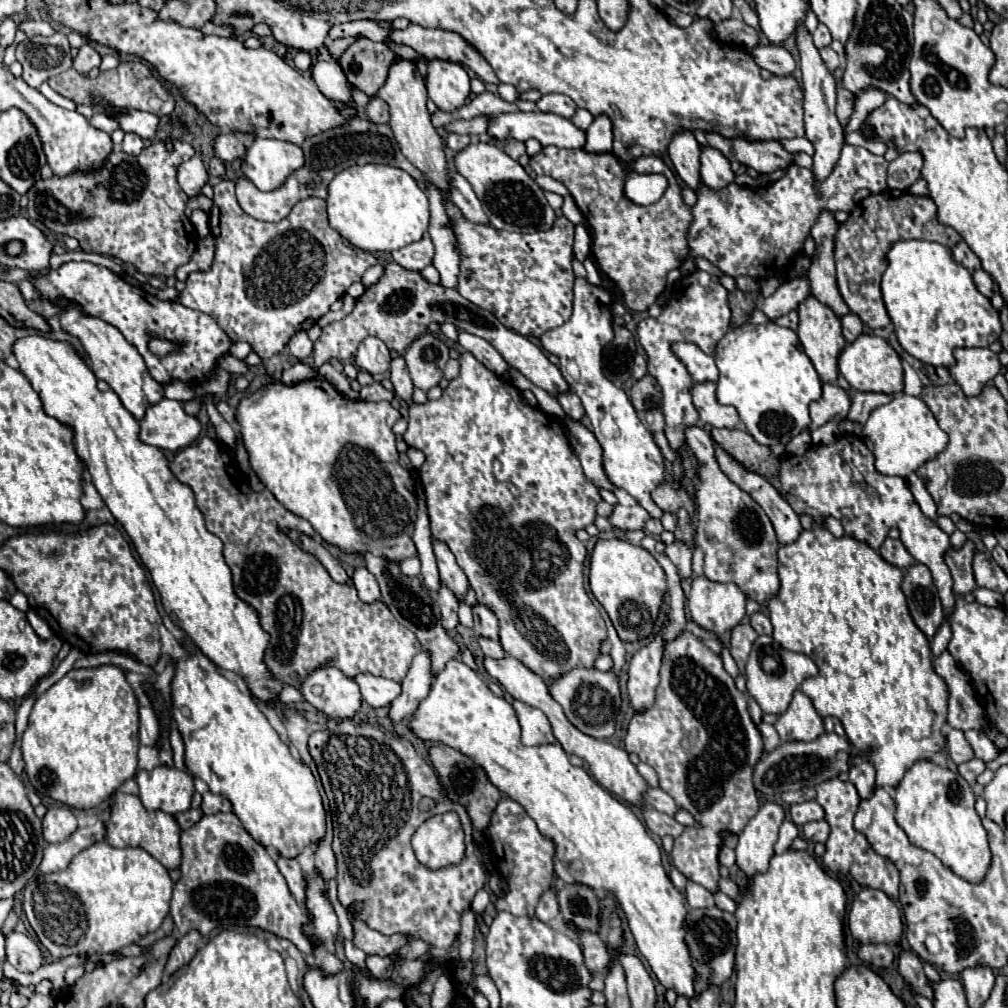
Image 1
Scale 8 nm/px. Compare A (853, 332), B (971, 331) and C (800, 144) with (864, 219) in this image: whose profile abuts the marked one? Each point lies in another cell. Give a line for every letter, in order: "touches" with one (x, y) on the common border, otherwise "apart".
A: touches (858, 317)
B: touches (886, 266)
C: apart

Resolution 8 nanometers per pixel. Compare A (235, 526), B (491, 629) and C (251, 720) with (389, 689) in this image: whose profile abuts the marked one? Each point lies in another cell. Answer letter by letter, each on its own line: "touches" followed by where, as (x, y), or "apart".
A: touches (377, 675)
B: apart
C: apart

